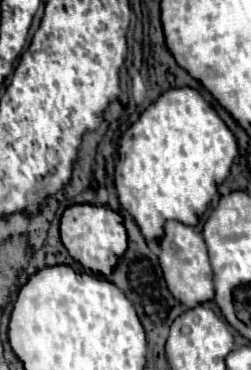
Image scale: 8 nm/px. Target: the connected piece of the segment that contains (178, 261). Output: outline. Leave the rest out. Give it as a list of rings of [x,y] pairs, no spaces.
[[[167,221],[165,223],[165,237],[161,241],[161,255],[159,263],[163,269],[163,277],[167,281],[167,287],[171,295],[181,301],[183,305],[197,307],[201,303],[213,301],[215,297],[215,285],[213,285],[213,271],[207,257],[207,245],[199,231],[193,227],[179,223],[179,221]]]

